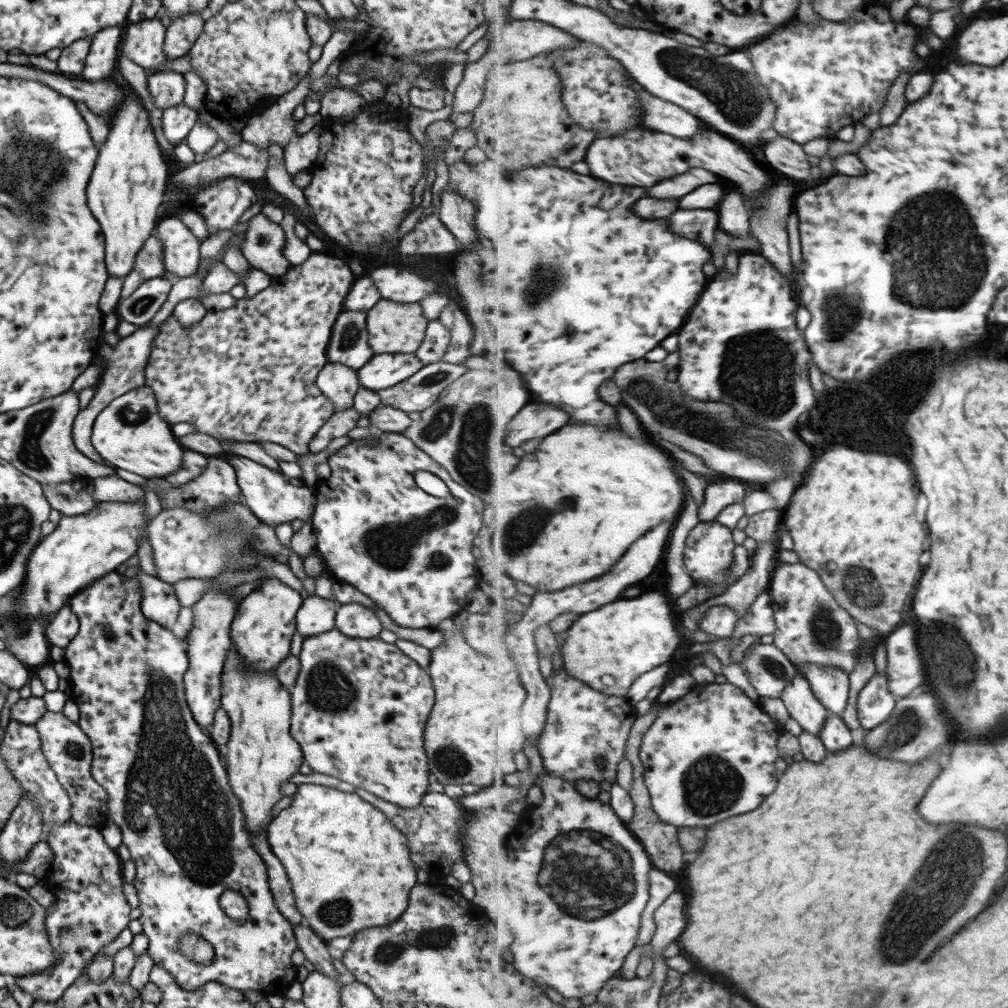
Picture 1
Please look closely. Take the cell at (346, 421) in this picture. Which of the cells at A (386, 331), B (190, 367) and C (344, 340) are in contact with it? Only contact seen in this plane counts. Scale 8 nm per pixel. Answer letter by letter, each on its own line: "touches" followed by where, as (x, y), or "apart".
A: apart
B: touches (316, 431)
C: apart

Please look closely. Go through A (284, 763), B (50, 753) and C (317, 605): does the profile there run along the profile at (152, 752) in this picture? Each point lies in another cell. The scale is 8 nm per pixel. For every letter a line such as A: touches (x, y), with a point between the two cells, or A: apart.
A: touches (237, 799)
B: touches (89, 769)
C: apart

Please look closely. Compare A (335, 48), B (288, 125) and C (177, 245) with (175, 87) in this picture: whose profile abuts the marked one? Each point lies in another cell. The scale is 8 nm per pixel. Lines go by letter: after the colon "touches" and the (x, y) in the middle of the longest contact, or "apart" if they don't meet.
A: apart
B: apart
C: apart

